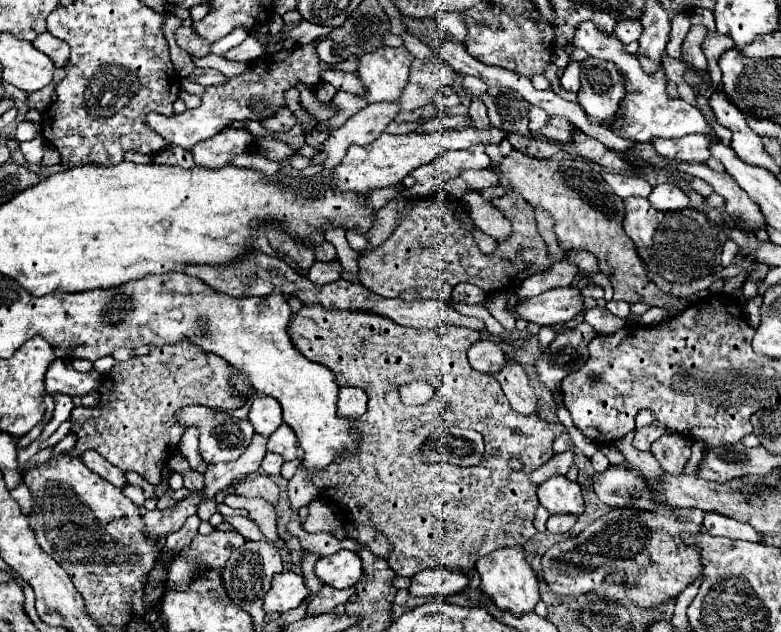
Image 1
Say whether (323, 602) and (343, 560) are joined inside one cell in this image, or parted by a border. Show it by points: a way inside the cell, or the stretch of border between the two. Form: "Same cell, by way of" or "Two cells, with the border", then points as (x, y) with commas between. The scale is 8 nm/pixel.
Two cells, with the border (323, 584), (331, 585), (332, 587), (335, 587), (339, 590), (355, 587)

